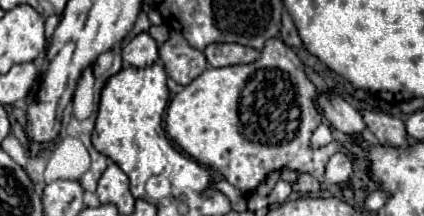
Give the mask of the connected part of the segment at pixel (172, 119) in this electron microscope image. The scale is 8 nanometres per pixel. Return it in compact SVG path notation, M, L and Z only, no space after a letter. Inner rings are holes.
M270 38L256 62L208 68L178 92L168 106L166 136L190 158L216 170L240 190L242 196L254 192L270 172L284 168L298 174L312 174L322 188L330 188L324 178L324 168L330 156L344 152L348 160L354 162L356 158L336 140L312 148L312 132L320 126L316 96L318 90L306 78L298 54L280 38Z

